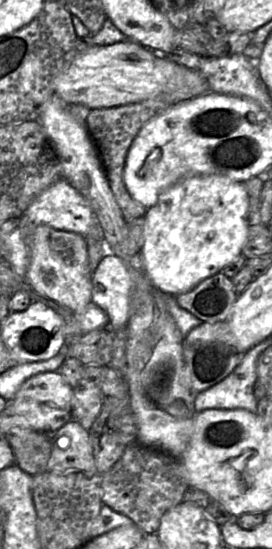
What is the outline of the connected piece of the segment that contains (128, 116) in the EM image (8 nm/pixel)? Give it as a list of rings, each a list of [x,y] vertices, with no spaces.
[[[145,100],[138,103],[109,108],[95,108],[85,119],[86,129],[95,144],[110,188],[126,223],[145,215],[147,208],[137,203],[128,193],[123,178],[128,151],[140,129],[150,120],[166,112],[171,106],[159,100]]]

